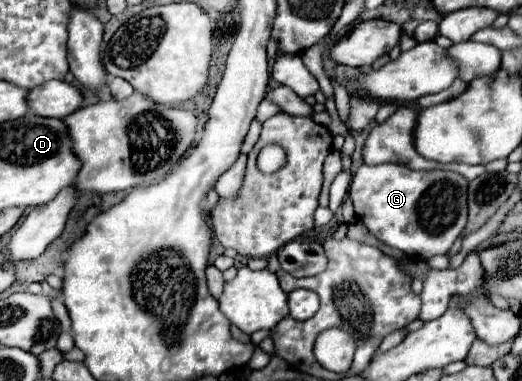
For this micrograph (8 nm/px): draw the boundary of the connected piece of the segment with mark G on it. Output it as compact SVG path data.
M362 164L352 178L348 194L354 202L358 220L362 220L378 240L410 256L420 256L422 260L428 260L436 254L448 254L450 246L464 230L468 210L466 186L468 186L466 178L450 170L412 170L402 164L378 164L378 166Z

